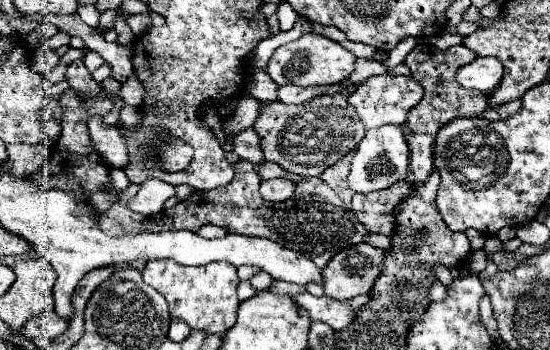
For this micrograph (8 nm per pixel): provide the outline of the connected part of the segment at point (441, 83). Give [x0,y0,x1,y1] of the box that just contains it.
[404,45,486,135]

